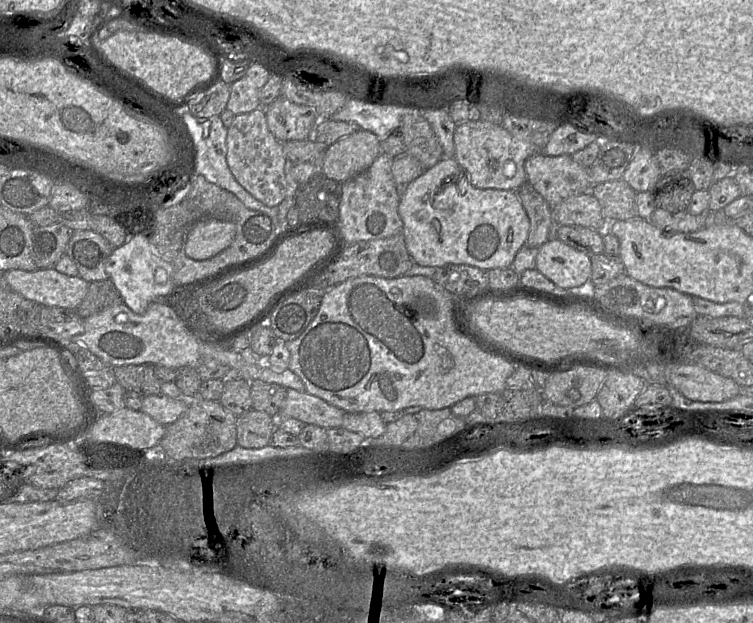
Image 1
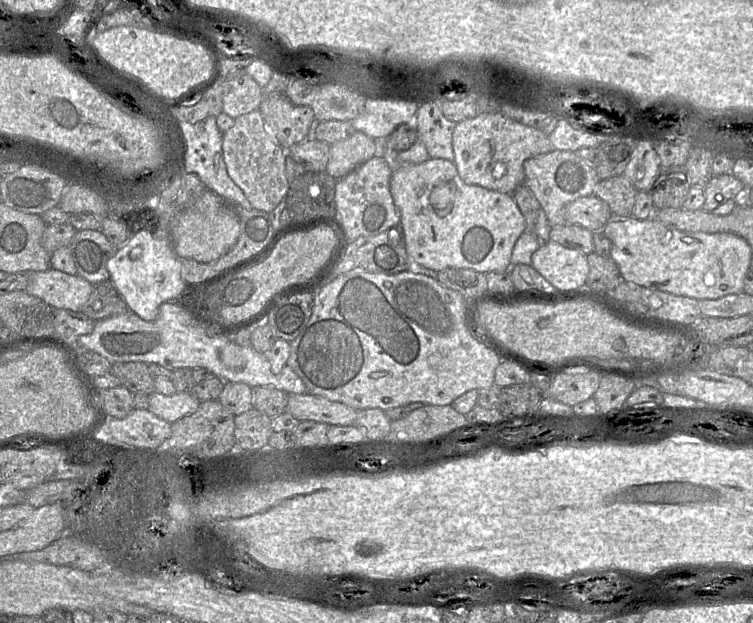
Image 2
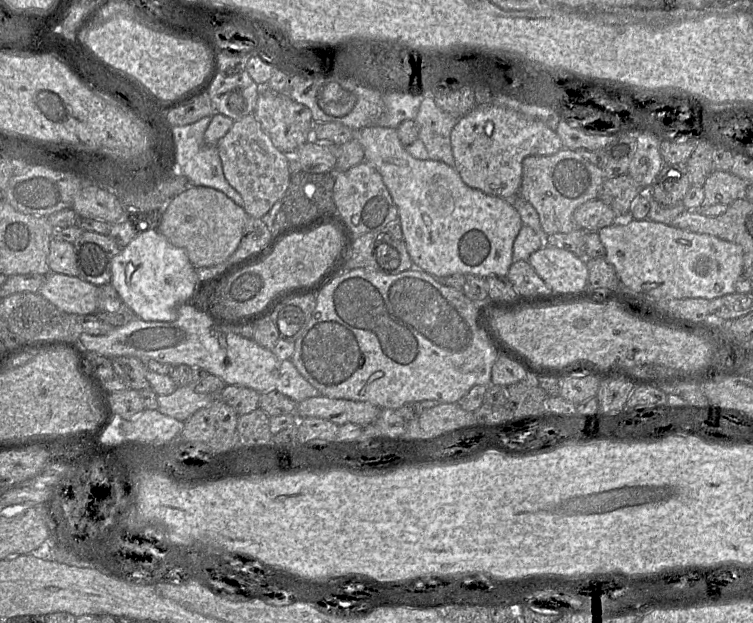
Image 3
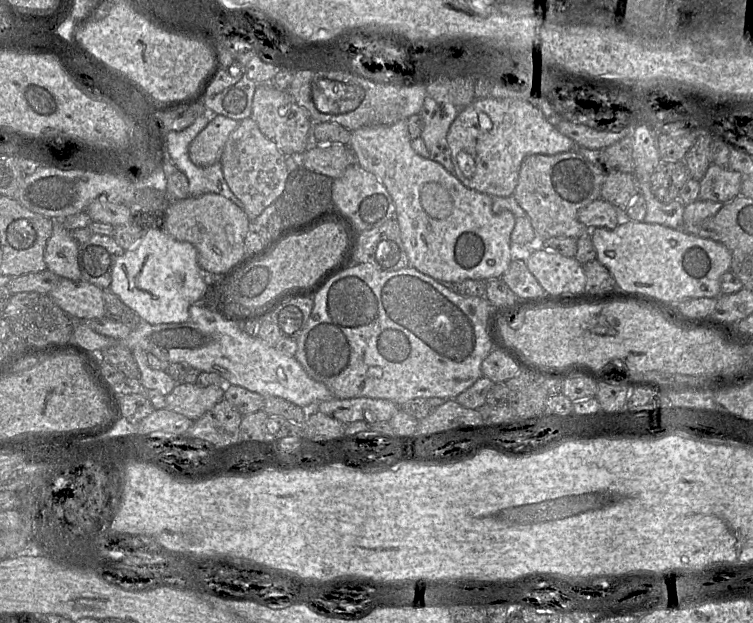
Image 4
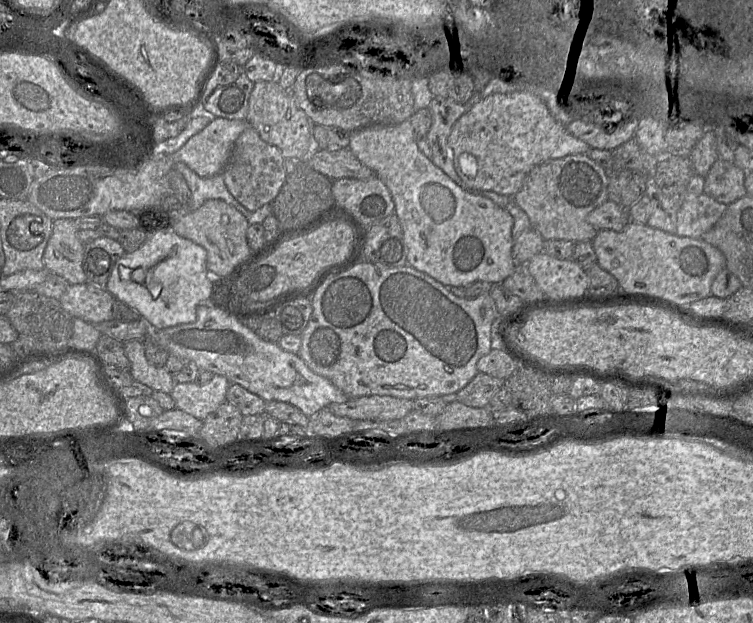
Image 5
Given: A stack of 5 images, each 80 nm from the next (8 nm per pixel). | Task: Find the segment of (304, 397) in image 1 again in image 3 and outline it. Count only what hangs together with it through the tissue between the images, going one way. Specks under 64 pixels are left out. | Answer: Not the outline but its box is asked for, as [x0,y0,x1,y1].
[298,396,380,426]

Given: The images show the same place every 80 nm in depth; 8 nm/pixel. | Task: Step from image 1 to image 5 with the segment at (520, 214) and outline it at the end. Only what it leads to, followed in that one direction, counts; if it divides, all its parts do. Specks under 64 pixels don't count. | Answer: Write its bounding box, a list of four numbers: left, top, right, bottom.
[349,120,512,286]

